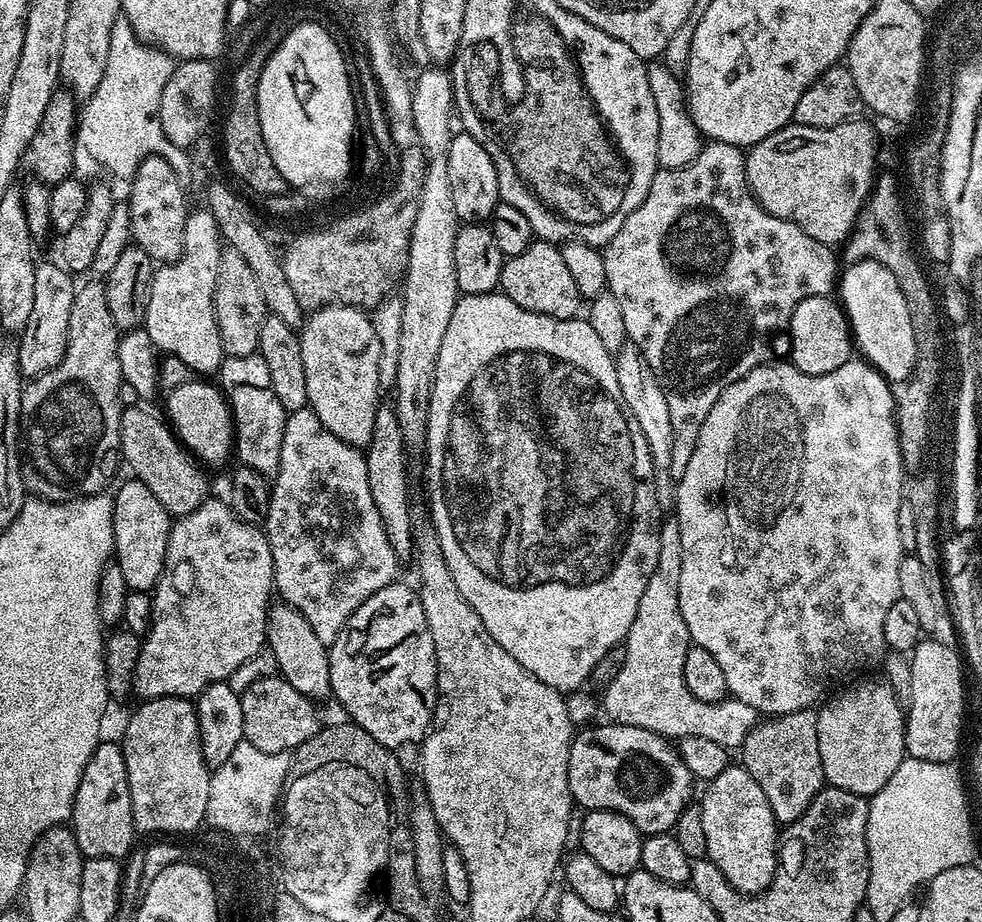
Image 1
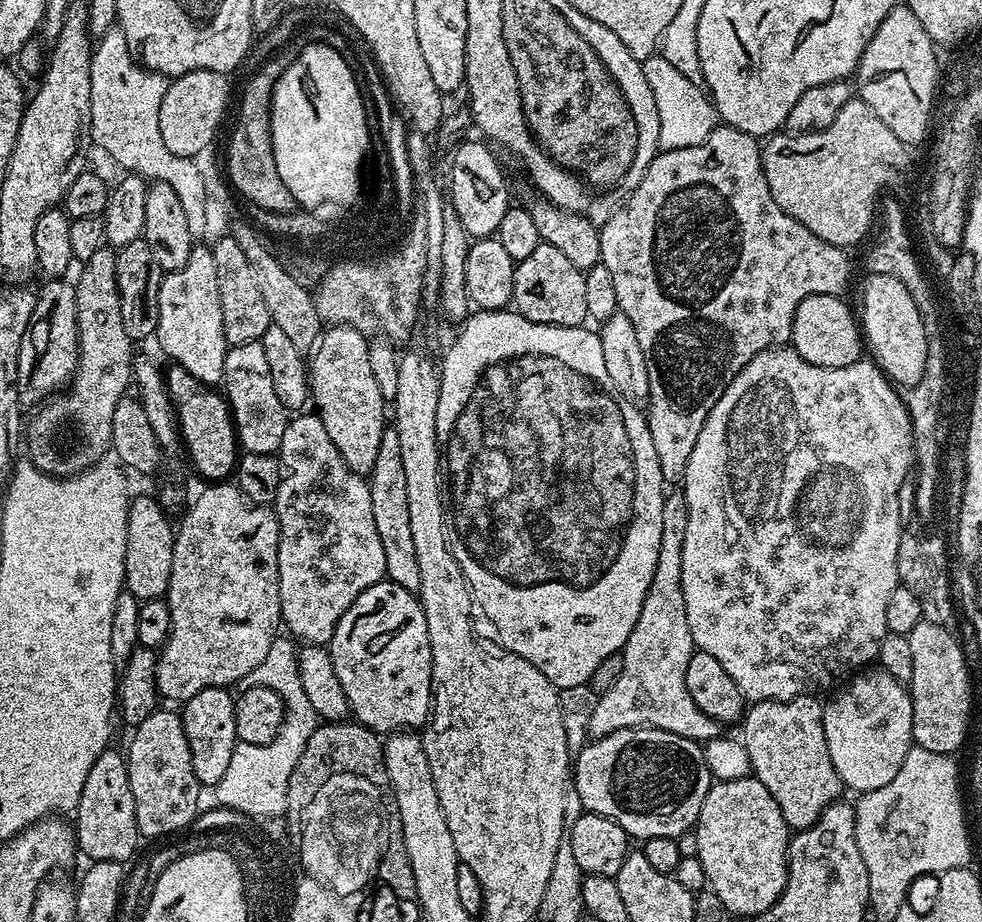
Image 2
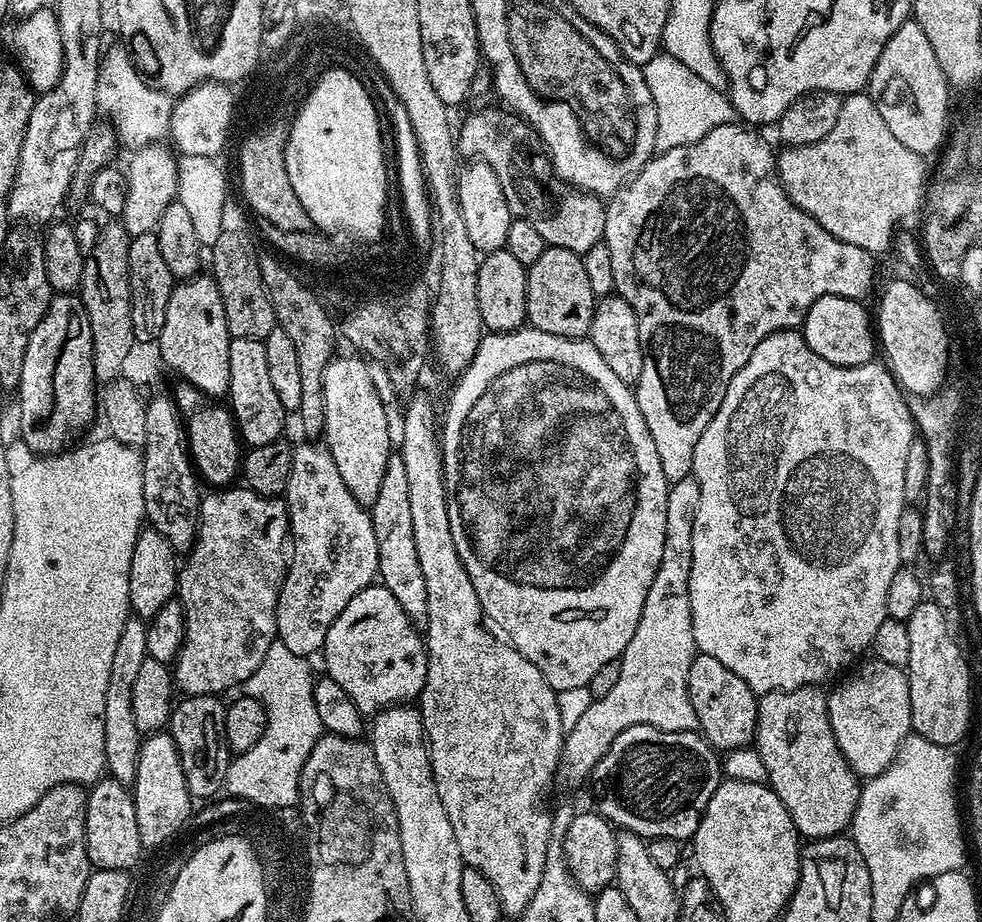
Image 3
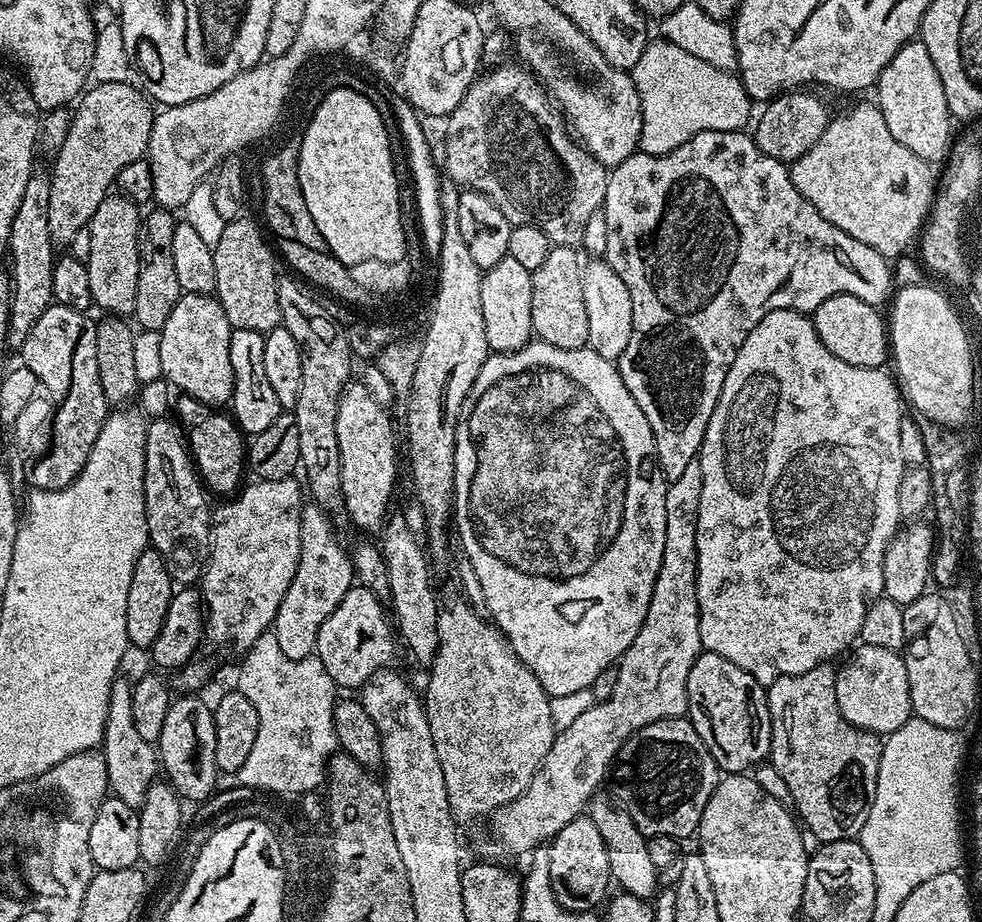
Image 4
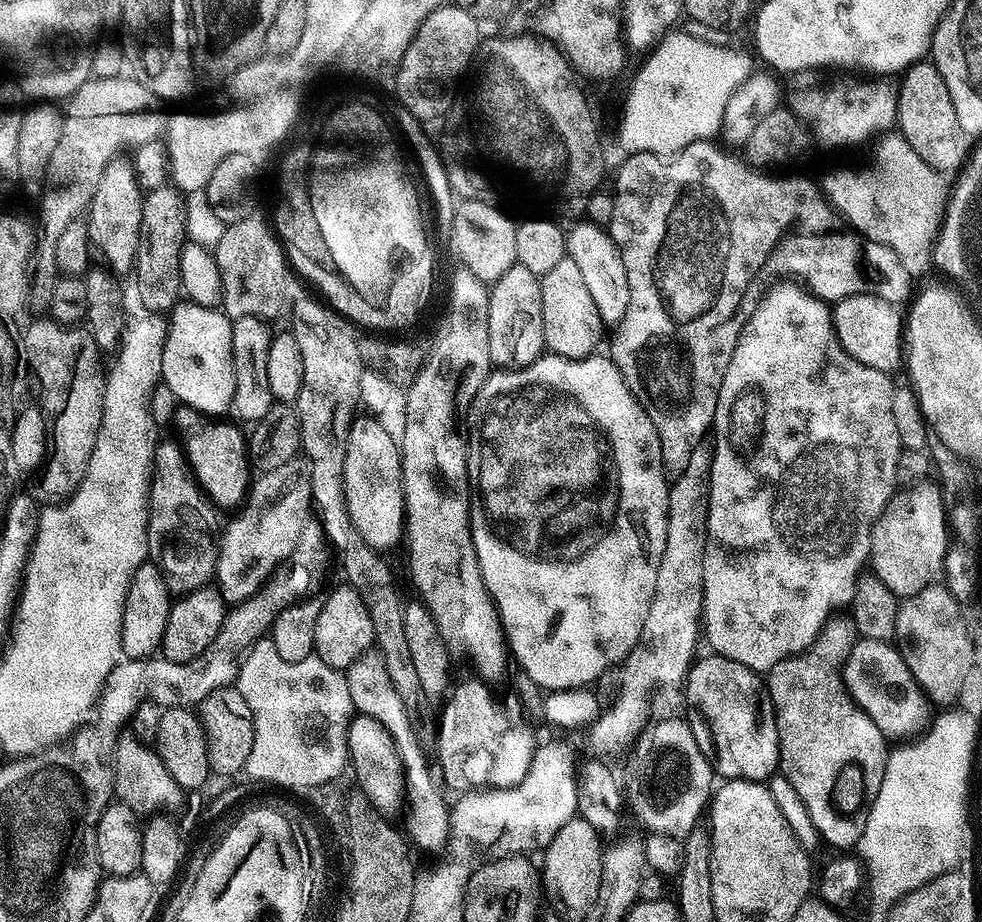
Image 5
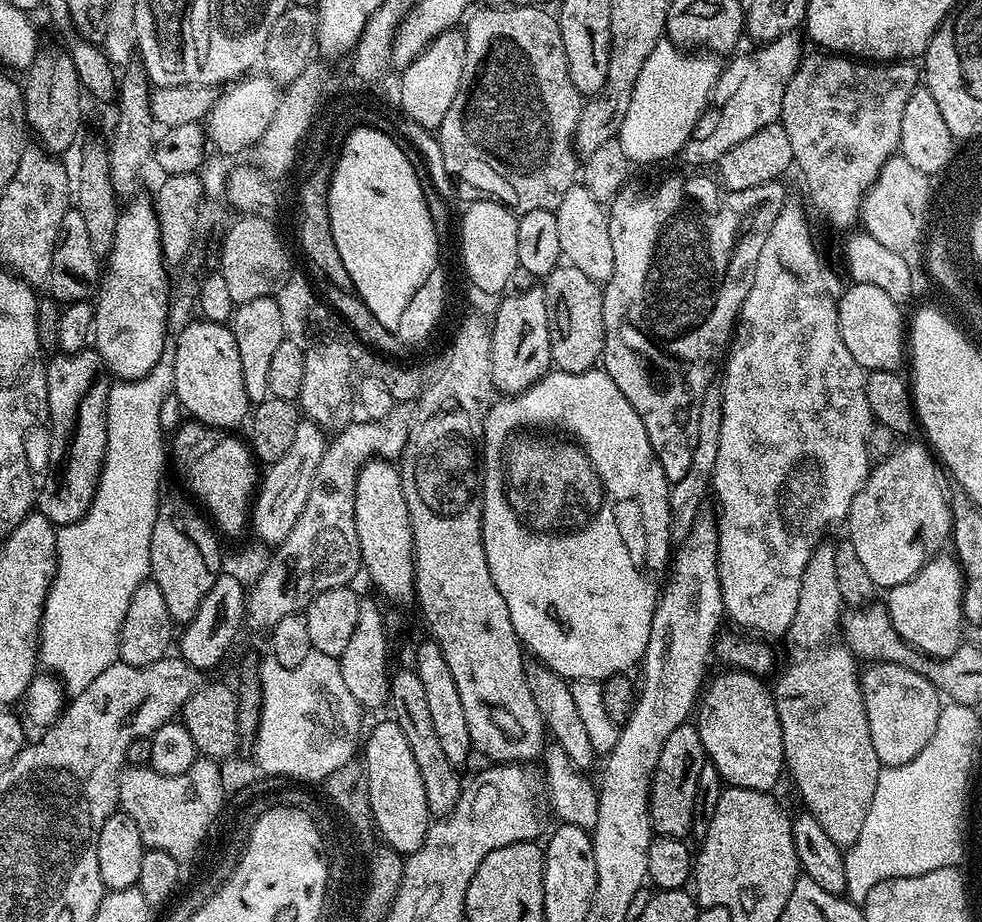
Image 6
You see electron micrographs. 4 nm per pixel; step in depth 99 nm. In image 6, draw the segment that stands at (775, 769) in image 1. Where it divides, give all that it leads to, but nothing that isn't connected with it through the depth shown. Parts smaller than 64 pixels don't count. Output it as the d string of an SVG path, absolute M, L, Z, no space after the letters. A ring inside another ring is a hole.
M822 542L802 574L798 610L794 610L794 622L786 633L792 661L777 678L776 688L774 684L774 699L782 726L787 775L792 775L804 799L803 807L818 818L822 830L834 838L839 848L847 850L862 834L882 765L878 754L874 754L857 657L838 638L844 599L834 574L835 553L835 547Z

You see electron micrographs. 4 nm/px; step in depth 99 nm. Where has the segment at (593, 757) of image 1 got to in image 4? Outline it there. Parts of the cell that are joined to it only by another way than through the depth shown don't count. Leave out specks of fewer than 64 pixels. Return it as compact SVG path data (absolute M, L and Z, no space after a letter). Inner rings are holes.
M686 718L659 720L637 732L620 747L616 755L614 767L610 772L610 780L616 783L615 799L623 803L624 808L634 818L634 826L645 836L675 836L683 838L697 831L700 819L706 810L706 802L714 794L716 785L720 783L722 773L717 768L710 750L698 738L698 730Z

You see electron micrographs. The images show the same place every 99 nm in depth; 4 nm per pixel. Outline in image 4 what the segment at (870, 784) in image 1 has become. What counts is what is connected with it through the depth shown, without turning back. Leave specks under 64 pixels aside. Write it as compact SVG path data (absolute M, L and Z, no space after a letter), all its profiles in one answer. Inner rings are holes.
M859 643L848 655L847 662L837 669L835 698L843 717L856 728L879 736L892 733L912 716L909 698L909 675L900 652L882 646Z

